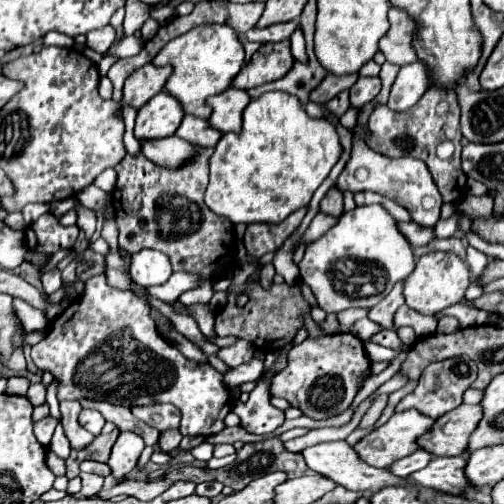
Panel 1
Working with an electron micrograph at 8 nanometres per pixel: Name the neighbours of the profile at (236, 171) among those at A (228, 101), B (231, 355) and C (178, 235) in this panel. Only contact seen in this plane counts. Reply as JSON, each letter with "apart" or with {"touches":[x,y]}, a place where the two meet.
{"A":{"touches":[241,121]},"B":"apart","C":{"touches":[204,193]}}

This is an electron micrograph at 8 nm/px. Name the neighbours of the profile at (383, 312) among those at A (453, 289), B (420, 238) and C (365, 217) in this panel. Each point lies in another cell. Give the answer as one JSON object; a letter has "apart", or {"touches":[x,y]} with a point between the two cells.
{"A":{"touches":[402,292]},"B":"apart","C":{"touches":[385,295]}}

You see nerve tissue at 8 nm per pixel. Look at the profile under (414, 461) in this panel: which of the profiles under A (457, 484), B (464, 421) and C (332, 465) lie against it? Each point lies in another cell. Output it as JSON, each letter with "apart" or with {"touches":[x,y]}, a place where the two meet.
{"A":{"touches":[420,468]},"B":{"touches":[427,451]},"C":{"touches":[395,474]}}

